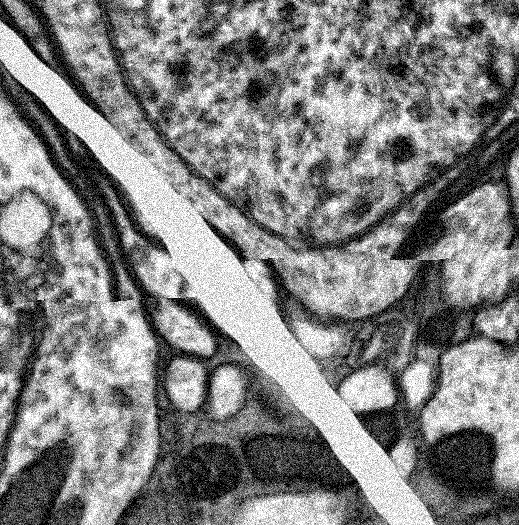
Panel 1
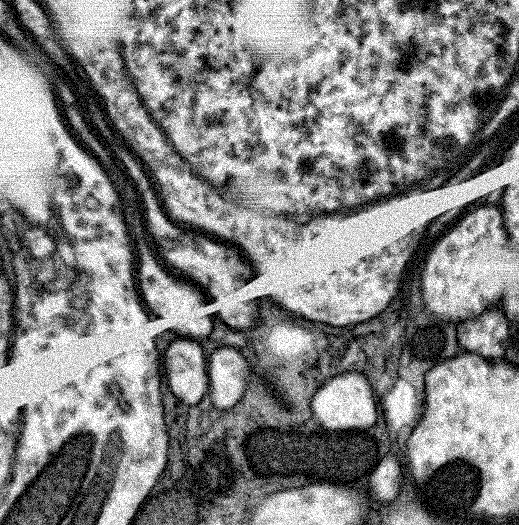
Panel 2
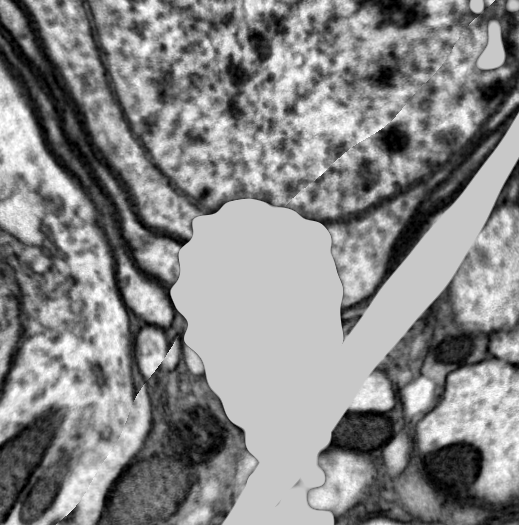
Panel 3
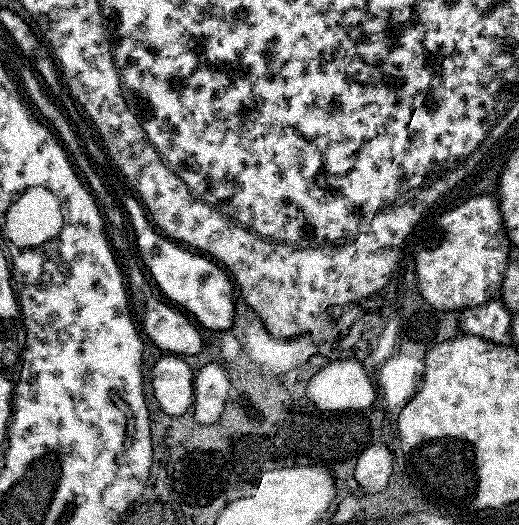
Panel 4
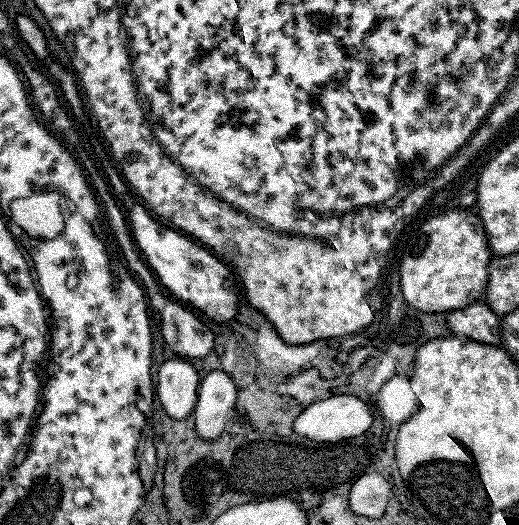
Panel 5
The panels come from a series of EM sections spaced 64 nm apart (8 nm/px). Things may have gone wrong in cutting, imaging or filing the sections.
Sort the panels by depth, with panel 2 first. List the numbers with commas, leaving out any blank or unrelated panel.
2, 3, 1, 4, 5

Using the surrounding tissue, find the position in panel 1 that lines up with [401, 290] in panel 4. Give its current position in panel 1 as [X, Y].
[419, 297]

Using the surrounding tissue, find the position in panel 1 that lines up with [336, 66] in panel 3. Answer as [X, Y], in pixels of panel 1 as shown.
[367, 50]

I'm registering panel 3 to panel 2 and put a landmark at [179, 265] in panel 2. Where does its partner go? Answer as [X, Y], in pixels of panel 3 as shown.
[150, 264]

